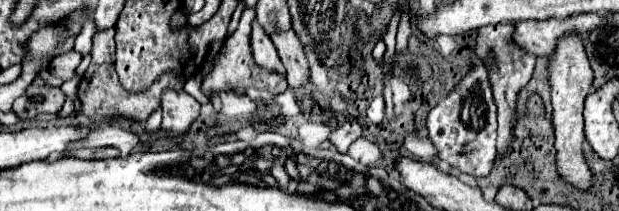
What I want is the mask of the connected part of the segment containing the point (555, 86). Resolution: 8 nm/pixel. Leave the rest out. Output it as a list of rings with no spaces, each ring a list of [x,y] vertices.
[[[576,33],[564,35],[558,39],[556,49],[548,61],[548,71],[550,71],[550,87],[552,87],[552,125],[556,133],[556,167],[558,175],[570,185],[574,185],[580,191],[588,191],[594,185],[594,177],[590,173],[590,167],[586,163],[584,155],[584,99],[590,93],[592,81],[594,81],[594,71],[588,63],[584,43]]]

